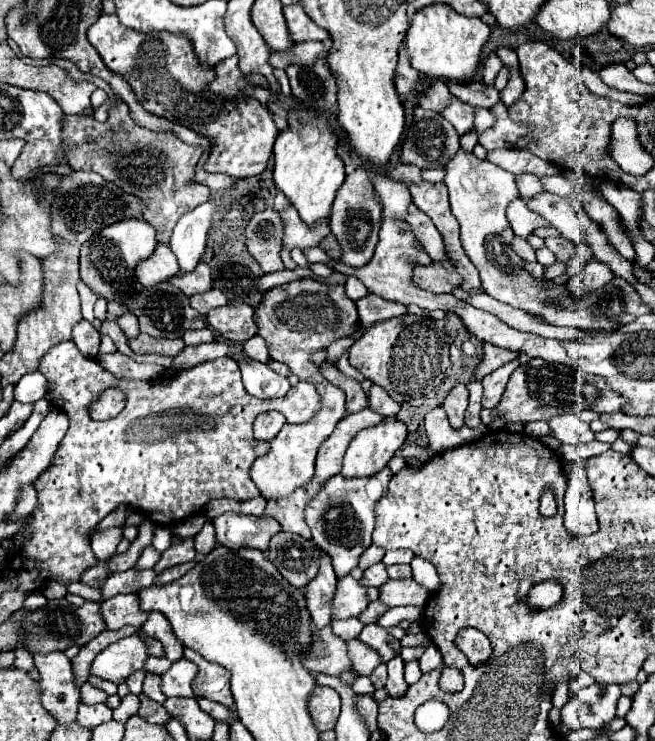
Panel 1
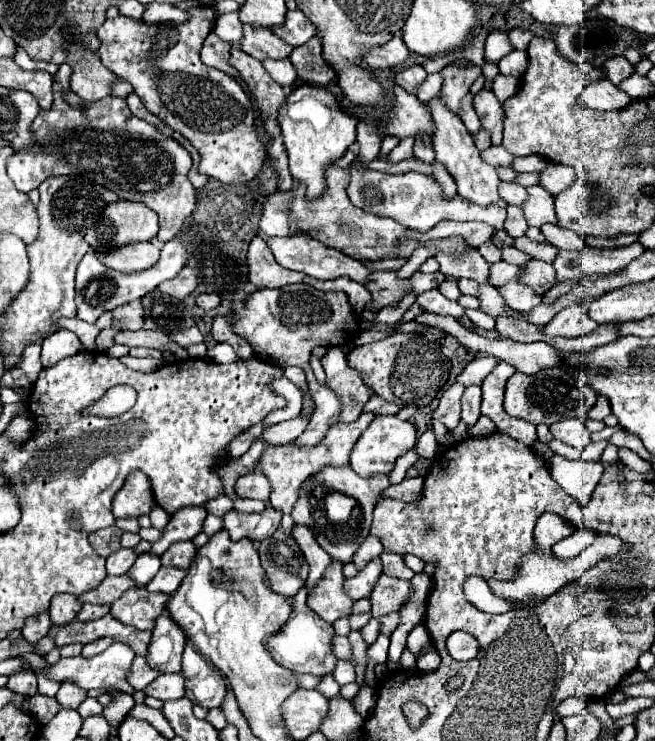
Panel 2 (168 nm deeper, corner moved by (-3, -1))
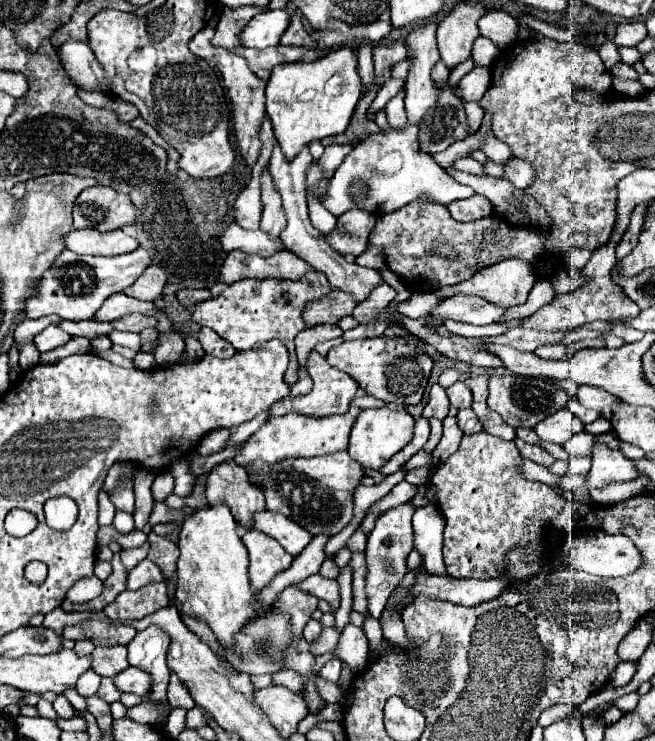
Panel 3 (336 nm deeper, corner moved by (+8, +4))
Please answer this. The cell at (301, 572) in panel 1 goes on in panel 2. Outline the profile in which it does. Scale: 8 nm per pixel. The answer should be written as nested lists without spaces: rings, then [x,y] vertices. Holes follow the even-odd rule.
[[[281,528],[271,538],[259,542],[259,556],[273,592],[291,598],[307,582],[309,564],[297,542]]]

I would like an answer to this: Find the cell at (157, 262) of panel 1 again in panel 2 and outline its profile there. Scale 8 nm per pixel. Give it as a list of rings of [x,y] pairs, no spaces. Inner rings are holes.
[[[151,242],[125,244],[123,248],[113,248],[111,252],[95,252],[97,260],[119,272],[141,272],[151,268],[159,260],[159,248]]]

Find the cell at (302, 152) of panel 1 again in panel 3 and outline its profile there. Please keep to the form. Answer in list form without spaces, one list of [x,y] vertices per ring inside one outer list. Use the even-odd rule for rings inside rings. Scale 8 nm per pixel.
[[[348,47],[332,51],[312,63],[276,67],[266,87],[266,115],[272,121],[276,141],[286,161],[292,161],[312,141],[344,133],[360,95],[362,83],[356,71],[356,55]]]

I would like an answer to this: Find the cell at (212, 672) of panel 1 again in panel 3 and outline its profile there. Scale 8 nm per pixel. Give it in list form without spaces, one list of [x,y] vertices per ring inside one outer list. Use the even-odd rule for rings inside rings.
[[[176,673],[170,675],[170,685],[168,685],[168,703],[172,707],[184,707],[184,709],[192,709],[196,703],[190,695],[190,691],[186,689],[186,685],[178,679]]]

